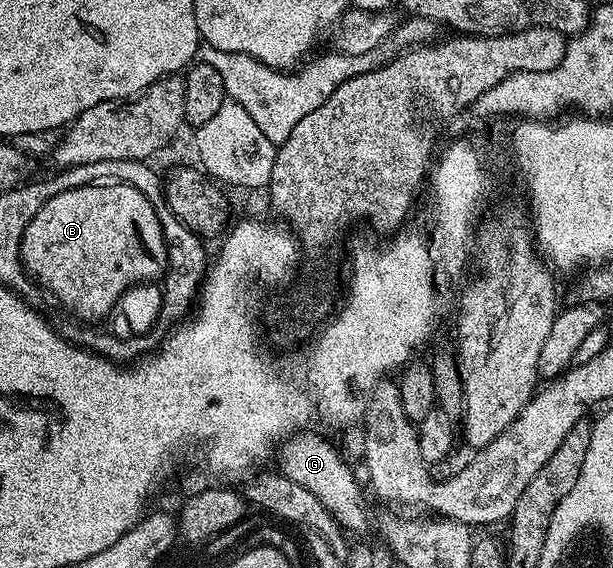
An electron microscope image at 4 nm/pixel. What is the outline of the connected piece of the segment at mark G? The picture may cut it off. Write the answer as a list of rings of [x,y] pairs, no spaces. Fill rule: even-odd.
[[[301,430],[289,435],[288,439],[279,445],[278,460],[279,456],[279,471],[283,472],[285,476],[290,477],[294,482],[298,482],[298,486],[310,490],[310,494],[314,494],[314,498],[318,498],[318,502],[322,502],[322,506],[326,506],[326,510],[336,519],[345,533],[352,534],[352,532],[364,532],[367,530],[368,504],[364,501],[365,489],[357,482],[356,475],[352,473],[352,464],[345,463],[340,458],[339,452],[330,441],[323,440],[316,433],[316,430]]]

